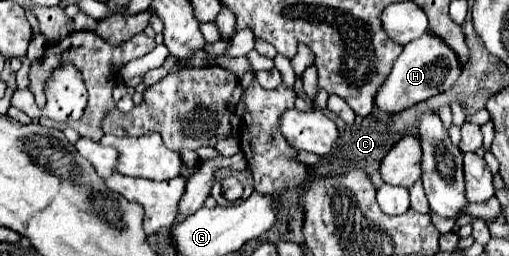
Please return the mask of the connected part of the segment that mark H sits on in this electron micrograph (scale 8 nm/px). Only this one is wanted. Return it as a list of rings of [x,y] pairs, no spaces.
[[[425,33],[419,39],[407,43],[403,47],[401,57],[397,57],[397,63],[393,65],[393,71],[389,73],[389,79],[381,85],[381,91],[377,93],[377,109],[399,113],[415,103],[427,101],[429,97],[435,97],[455,85],[459,79],[463,67],[457,57],[457,53],[437,35]]]

